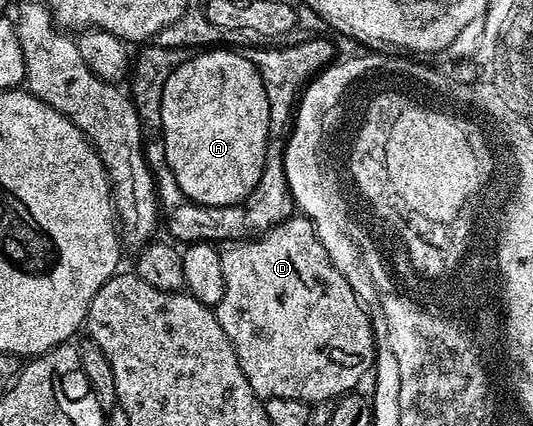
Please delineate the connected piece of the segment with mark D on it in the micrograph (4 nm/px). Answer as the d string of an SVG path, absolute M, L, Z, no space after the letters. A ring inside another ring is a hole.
M292 216L285 221L274 226L261 235L256 240L246 240L240 244L233 244L222 253L223 260L223 296L221 303L216 306L215 313L223 332L231 340L235 348L235 356L251 384L251 388L256 392L257 397L264 400L266 398L294 398L300 402L310 404L326 402L329 399L338 399L342 394L356 391L359 380L363 372L371 369L375 362L375 338L373 342L373 326L369 323L369 318L365 315L365 310L361 307L358 291L354 283L348 277L340 274L338 264L329 259L329 253L325 250L320 237L313 225L312 218L304 216Z

